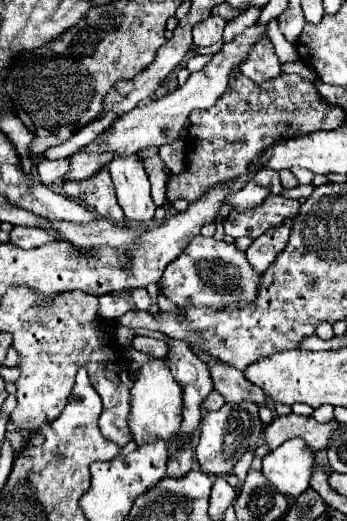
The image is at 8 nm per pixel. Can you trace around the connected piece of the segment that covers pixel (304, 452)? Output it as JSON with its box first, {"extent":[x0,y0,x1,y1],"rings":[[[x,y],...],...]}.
{"extent":[262,438,316,498],"rings":[[[292,438],[264,456],[262,472],[286,498],[298,498],[310,482],[316,452],[302,438]]]}

